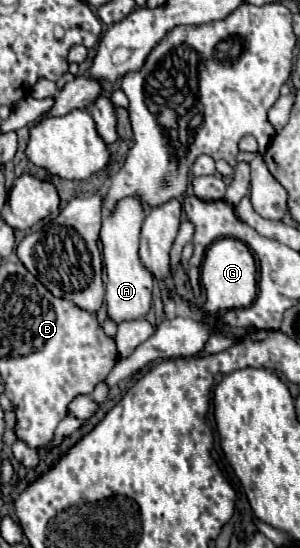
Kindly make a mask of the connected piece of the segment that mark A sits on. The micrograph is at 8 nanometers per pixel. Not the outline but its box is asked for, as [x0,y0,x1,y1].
[100,198,154,324]

